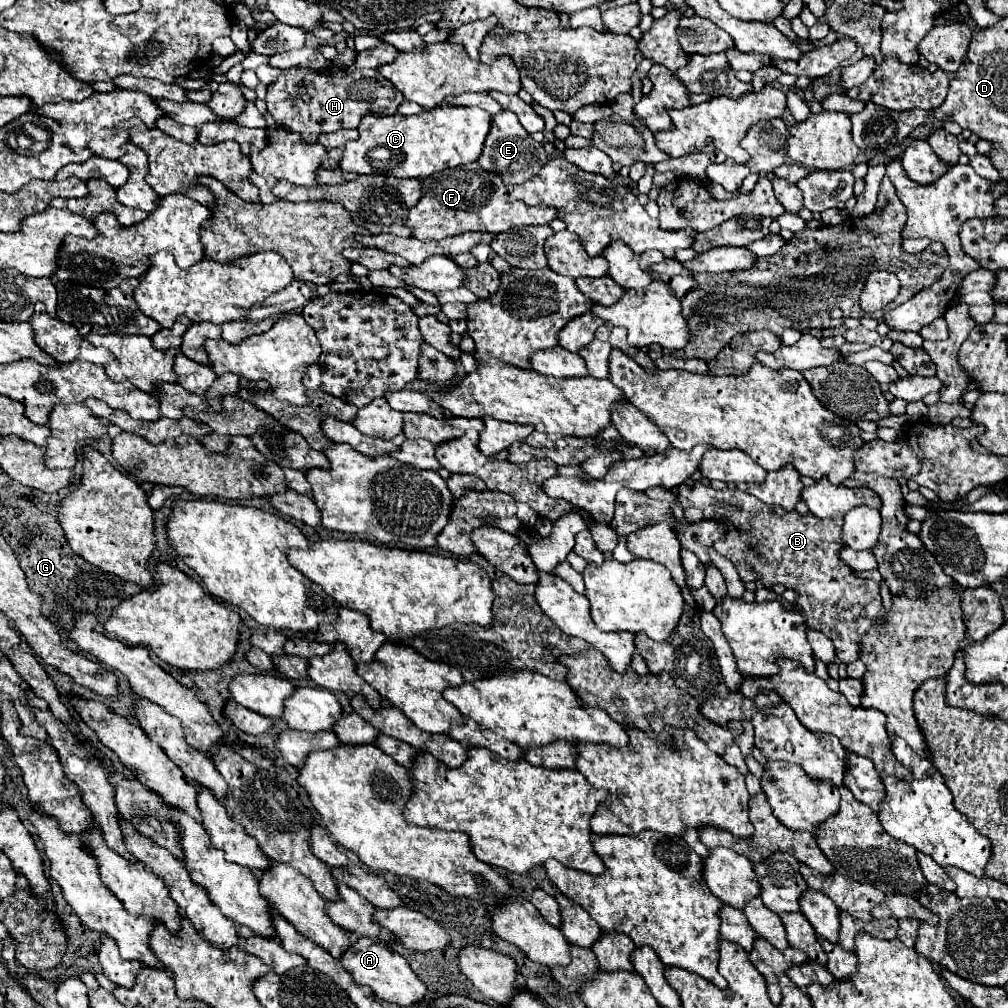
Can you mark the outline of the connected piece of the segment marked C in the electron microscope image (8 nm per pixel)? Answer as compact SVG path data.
M437 106L415 116L403 116L399 112L391 116L365 116L359 124L359 140L345 144L341 170L355 174L393 174L395 178L425 178L445 168L477 162L489 126L489 112L467 106Z

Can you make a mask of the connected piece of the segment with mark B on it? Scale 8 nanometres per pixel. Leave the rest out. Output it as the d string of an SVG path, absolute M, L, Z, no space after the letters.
M691 478L685 480L685 484L681 484L679 504L695 506L695 508L703 510L703 520L717 520L725 526L725 534L721 536L721 540L717 540L713 544L713 548L735 564L741 578L755 578L753 582L761 580L765 588L781 582L785 588L795 590L795 594L797 594L795 606L805 616L807 628L823 632L825 636L829 636L833 640L839 662L851 664L857 660L857 652L861 648L861 636L865 636L865 632L869 632L869 628L873 628L873 624L877 624L877 620L881 618L881 612L885 608L881 604L879 586L873 580L853 576L853 570L839 558L839 550L845 546L841 540L841 524L843 524L841 518L821 520L813 514L801 516L797 510L785 512L783 508L773 508L769 504L761 504L761 500L757 500L755 496L749 496L745 492L739 492L739 490L717 492L711 486L705 486L703 482L697 482Z

